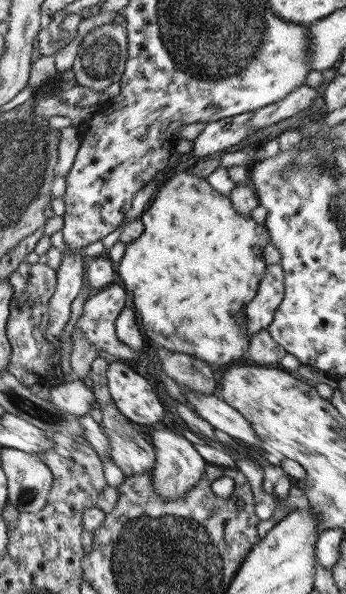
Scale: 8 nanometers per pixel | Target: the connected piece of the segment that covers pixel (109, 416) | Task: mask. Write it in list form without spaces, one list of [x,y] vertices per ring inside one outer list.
[[[97,356],[90,364],[87,376],[92,380],[92,390],[95,402],[99,405],[101,410],[101,426],[106,432],[106,438],[110,446],[108,451],[111,461],[117,465],[122,471],[122,474],[126,476],[134,476],[142,474],[147,470],[154,468],[155,464],[155,452],[153,446],[150,444],[146,436],[146,431],[141,430],[141,427],[137,426],[134,422],[128,420],[122,413],[116,408],[113,403],[106,383],[105,370],[108,366],[108,358]]]

